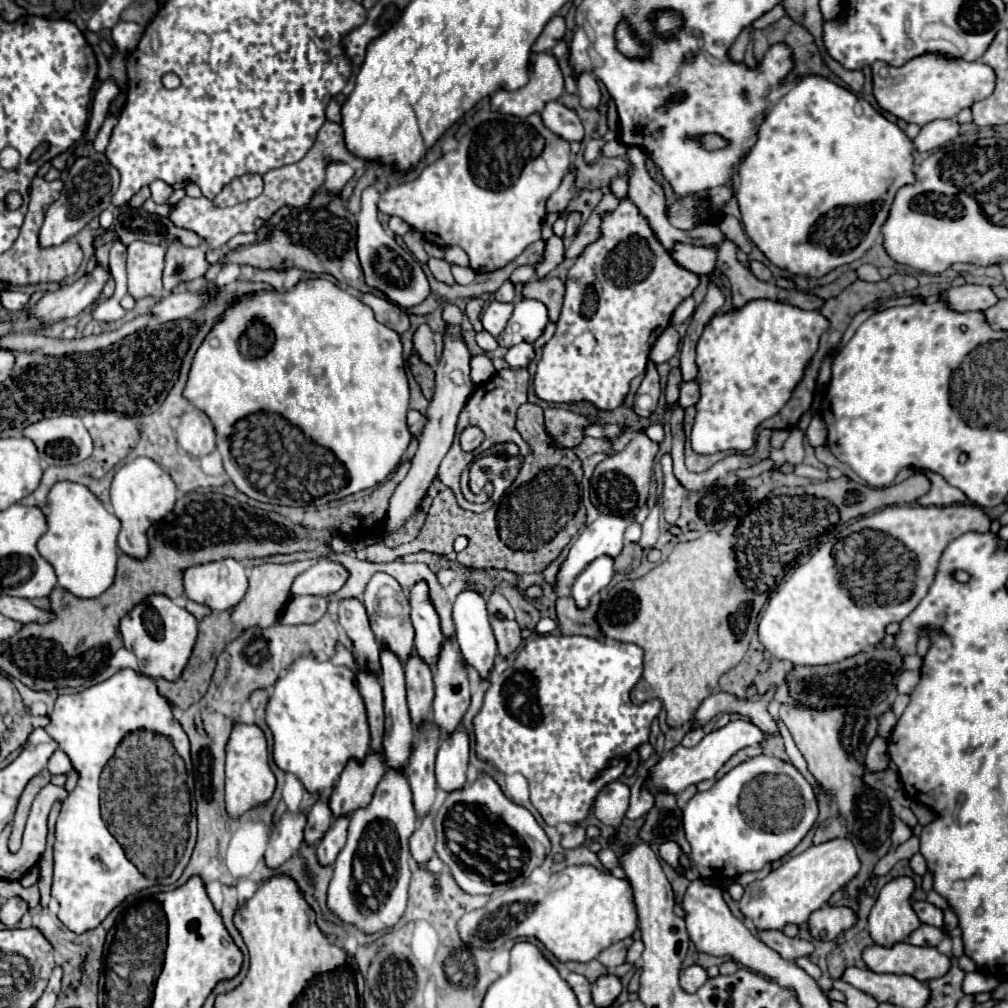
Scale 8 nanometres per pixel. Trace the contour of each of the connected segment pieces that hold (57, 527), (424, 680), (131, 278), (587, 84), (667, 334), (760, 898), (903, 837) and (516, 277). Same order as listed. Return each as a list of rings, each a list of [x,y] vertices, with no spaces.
[[[57,481],[47,495],[47,531],[37,541],[37,551],[51,563],[57,585],[81,599],[93,599],[105,593],[115,579],[117,535],[121,523],[107,513],[95,493],[75,481]]]
[[[411,653],[403,661],[405,679],[407,679],[407,703],[411,711],[411,719],[415,725],[421,725],[427,715],[431,715],[431,703],[433,703],[433,673],[431,667],[417,657],[417,653]]]
[[[133,241],[127,247],[127,291],[133,299],[143,299],[143,297],[161,297],[163,295],[163,265],[165,265],[165,247],[153,245],[153,243],[141,243]]]
[[[581,73],[577,81],[579,101],[583,109],[599,109],[601,105],[601,83],[591,73]]]
[[[667,327],[663,333],[661,333],[661,337],[657,339],[657,343],[653,345],[653,349],[651,349],[651,361],[653,363],[665,363],[665,361],[669,361],[675,353],[677,353],[677,349],[679,349],[679,333],[677,333],[677,329],[675,327]]]
[[[847,837],[811,845],[803,853],[785,859],[785,863],[773,869],[765,879],[747,885],[739,909],[757,929],[783,929],[787,923],[803,925],[809,915],[821,909],[839,887],[847,885],[859,873],[859,869],[861,863],[855,843]]]
[[[895,819],[895,825],[893,825],[893,831],[891,831],[891,841],[893,847],[897,847],[897,845],[901,845],[901,843],[905,843],[907,839],[911,837],[911,831],[909,831],[909,827],[903,823],[903,821],[899,821],[899,819]]]
[[[521,266],[511,275],[510,280],[514,283],[527,283],[537,278],[535,268],[532,266]]]

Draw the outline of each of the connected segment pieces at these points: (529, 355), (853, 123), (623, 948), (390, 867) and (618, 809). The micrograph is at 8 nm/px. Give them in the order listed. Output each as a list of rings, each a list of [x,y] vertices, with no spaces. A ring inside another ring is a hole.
[[[519,343],[515,347],[509,347],[507,349],[507,355],[505,355],[505,361],[519,369],[519,367],[527,367],[529,361],[535,357],[535,351],[533,351],[533,345],[531,343]]]
[[[805,75],[801,77],[781,99],[777,105],[773,105],[771,109],[765,111],[763,121],[757,129],[757,141],[755,145],[747,151],[747,155],[741,159],[739,163],[739,171],[737,171],[737,203],[739,203],[739,211],[741,211],[741,221],[745,227],[745,233],[751,237],[751,241],[763,251],[763,255],[775,263],[781,269],[787,269],[795,275],[809,275],[809,277],[821,277],[825,273],[829,273],[831,269],[845,265],[845,263],[853,263],[857,259],[861,259],[867,249],[873,245],[875,237],[881,237],[881,225],[885,223],[887,215],[889,215],[889,205],[893,203],[893,197],[897,193],[899,187],[913,183],[913,143],[911,139],[889,119],[885,119],[881,113],[877,113],[865,99],[857,97],[855,93],[851,93],[849,89],[821,77],[821,75]]]
[[[627,937],[625,941],[617,941],[617,943],[613,943],[609,949],[603,949],[601,953],[599,953],[599,961],[605,965],[605,967],[617,967],[617,965],[623,965],[625,963],[625,955],[627,955],[627,949],[631,947],[631,943],[633,943],[633,939],[631,937]]]
[[[387,769],[367,807],[351,813],[347,845],[337,855],[335,875],[329,885],[327,905],[345,923],[359,925],[365,933],[393,927],[405,907],[411,879],[409,835],[417,827],[409,781],[401,769]]]
[[[621,781],[609,783],[595,799],[595,817],[611,827],[619,827],[629,807],[629,787]]]

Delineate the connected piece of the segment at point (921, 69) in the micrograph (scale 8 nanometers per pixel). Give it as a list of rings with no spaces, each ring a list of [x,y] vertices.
[[[925,53],[921,57],[913,57],[901,67],[891,67],[883,61],[873,63],[873,95],[879,103],[879,107],[907,123],[925,125],[933,119],[953,119],[959,115],[961,109],[971,107],[975,101],[981,101],[989,97],[995,89],[995,73],[989,65],[981,61],[963,61],[963,59],[951,59],[941,53]]]

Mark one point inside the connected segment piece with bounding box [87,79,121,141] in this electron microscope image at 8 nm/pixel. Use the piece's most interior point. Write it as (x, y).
(106, 94)

